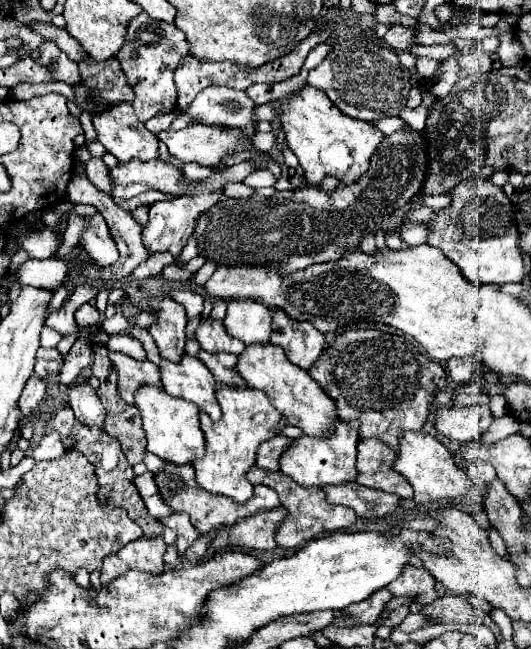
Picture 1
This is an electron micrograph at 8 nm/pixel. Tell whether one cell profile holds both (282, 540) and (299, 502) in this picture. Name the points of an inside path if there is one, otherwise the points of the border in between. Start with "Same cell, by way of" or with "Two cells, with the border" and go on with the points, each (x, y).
Same cell, by way of (294, 519)

